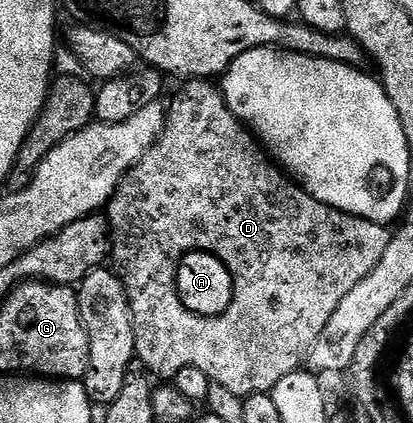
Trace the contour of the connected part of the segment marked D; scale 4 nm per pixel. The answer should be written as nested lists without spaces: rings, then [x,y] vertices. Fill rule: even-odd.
[[[193,79],[187,84],[181,99],[176,99],[166,111],[166,122],[160,140],[148,150],[132,167],[120,182],[120,187],[112,194],[112,199],[106,208],[106,222],[110,228],[110,259],[114,270],[124,283],[128,294],[128,304],[132,310],[134,325],[134,341],[136,342],[136,359],[148,368],[157,380],[172,381],[182,369],[202,369],[206,377],[213,383],[222,385],[222,389],[230,389],[230,393],[241,397],[249,395],[267,395],[272,392],[282,377],[287,377],[305,366],[308,354],[314,349],[318,337],[322,337],[322,329],[326,329],[326,321],[334,317],[334,309],[342,305],[346,293],[370,273],[388,248],[390,231],[383,223],[366,221],[357,215],[334,209],[322,201],[318,201],[310,193],[306,193],[299,183],[293,181],[273,160],[269,152],[258,142],[235,113],[228,108],[224,100],[224,92],[215,82],[206,79]],[[191,251],[208,251],[217,255],[230,269],[234,277],[234,301],[230,301],[230,309],[221,315],[199,315],[190,313],[176,292],[176,270],[184,255]]]

